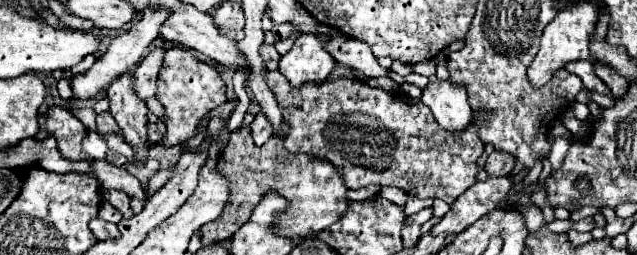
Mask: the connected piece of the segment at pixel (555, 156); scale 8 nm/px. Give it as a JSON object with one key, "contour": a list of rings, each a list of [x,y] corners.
{"contour":[[[558,137],[555,139],[554,143],[551,146],[551,151],[548,156],[549,161],[551,162],[552,172],[558,170],[562,165],[562,162],[565,158],[568,148],[572,144],[572,137]]]}

